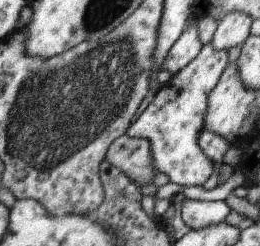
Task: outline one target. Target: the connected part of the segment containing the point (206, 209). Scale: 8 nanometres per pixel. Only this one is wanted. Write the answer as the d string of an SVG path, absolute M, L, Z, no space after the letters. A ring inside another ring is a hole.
M186 198L181 203L182 219L192 230L225 222L232 209L226 200L195 201Z

